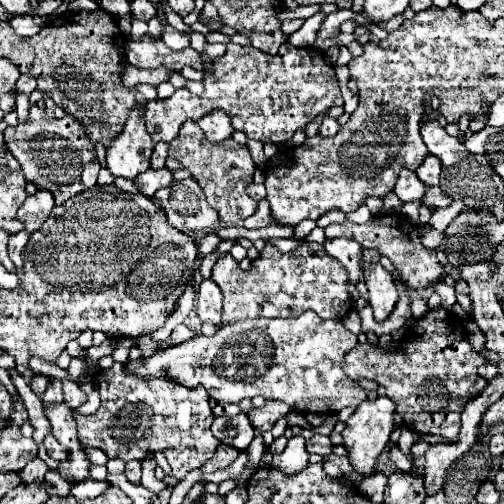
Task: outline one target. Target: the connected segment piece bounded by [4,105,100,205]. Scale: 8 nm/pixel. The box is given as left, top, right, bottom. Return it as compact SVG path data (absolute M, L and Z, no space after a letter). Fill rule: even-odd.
M32 105L28 123L20 123L18 127L8 127L4 131L4 141L10 153L22 165L24 177L32 181L36 187L48 189L54 195L56 205L62 205L76 193L82 193L96 185L100 165L96 159L94 145L92 141L86 139L84 127L70 115L48 121L46 111L40 109L38 105ZM40 137L50 137L50 139L40 139Z

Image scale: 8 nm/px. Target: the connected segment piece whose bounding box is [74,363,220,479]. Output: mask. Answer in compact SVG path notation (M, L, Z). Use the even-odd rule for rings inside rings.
M120 363L100 371L96 377L92 375L92 383L98 387L102 403L94 415L74 413L78 439L84 445L104 451L110 459L118 457L128 463L144 459L148 451L162 451L172 467L172 475L184 479L188 471L200 469L212 459L218 449L220 443L210 431L214 415L204 387L188 389L174 381L140 379L136 375L126 375Z

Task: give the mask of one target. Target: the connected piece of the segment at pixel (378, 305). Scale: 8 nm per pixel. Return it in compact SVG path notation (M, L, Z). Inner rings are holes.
M364 263L364 281L368 287L368 303L374 309L374 317L376 317L376 321L384 321L398 303L398 289L396 289L394 277L380 263Z

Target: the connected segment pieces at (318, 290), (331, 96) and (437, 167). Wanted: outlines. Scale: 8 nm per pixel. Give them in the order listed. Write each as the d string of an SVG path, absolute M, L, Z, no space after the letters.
M302 243L290 253L280 253L274 245L266 245L258 257L250 263L250 269L232 269L232 257L220 255L214 269L212 281L220 287L224 309L222 309L222 323L236 323L240 319L256 319L256 317L298 317L304 311L314 311L322 319L342 319L352 309L352 297L348 293L348 271L330 257L322 245L318 243Z
M228 43L228 53L214 59L212 67L214 73L204 73L206 91L200 97L190 91L174 91L172 97L150 101L146 105L146 129L154 143L170 143L186 119L198 121L214 109L226 111L232 119L232 127L246 133L248 139L262 143L286 143L314 117L344 103L334 67L328 65L314 49L298 49L284 43L278 55L272 57L250 45L242 47Z
M428 155L426 161L416 169L416 175L422 183L426 183L428 187L432 185L438 185L440 181L440 173L442 173L442 165L440 165L440 159L434 157L434 155Z

